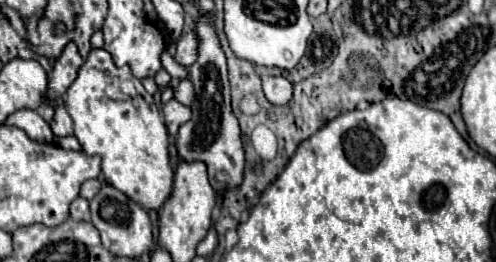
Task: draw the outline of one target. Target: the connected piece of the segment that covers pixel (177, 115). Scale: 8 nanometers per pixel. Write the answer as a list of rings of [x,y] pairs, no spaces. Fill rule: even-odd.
[[[172,98],[168,104],[164,104],[164,120],[166,120],[166,128],[168,128],[170,136],[176,136],[178,128],[180,128],[186,120],[190,120],[190,116],[192,116],[192,110],[190,110],[188,106],[180,104],[180,102],[174,100],[174,98]]]

